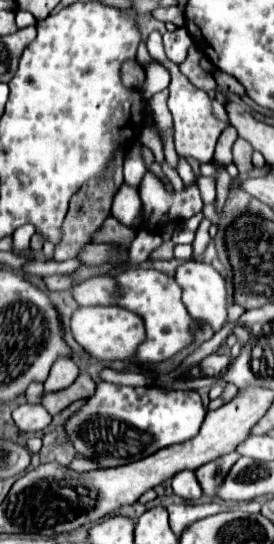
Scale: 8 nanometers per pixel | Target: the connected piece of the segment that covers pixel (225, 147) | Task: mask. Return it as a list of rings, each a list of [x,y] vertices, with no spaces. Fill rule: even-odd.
[[[228,126],[224,130],[224,134],[218,138],[218,144],[216,144],[216,152],[214,152],[214,160],[228,166],[232,162],[232,144],[236,142],[238,134],[232,126]]]

